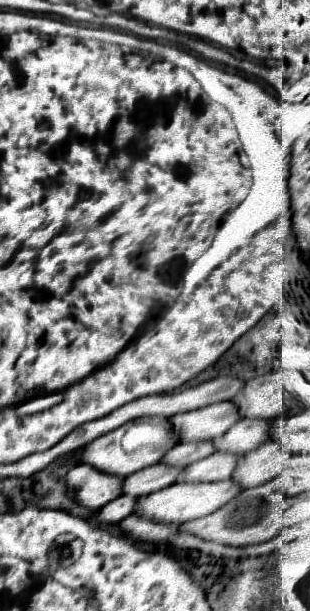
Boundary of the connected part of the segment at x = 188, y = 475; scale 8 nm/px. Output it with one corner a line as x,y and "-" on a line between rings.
214,453
202,461
196,461
184,469
178,481
220,481
232,475
236,469
236,461
242,455
238,453

